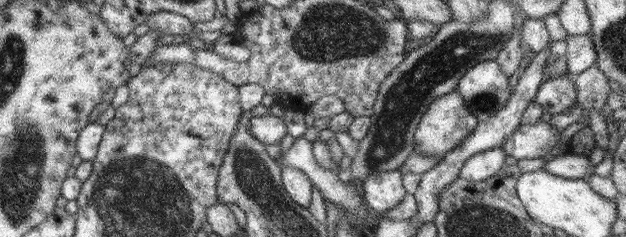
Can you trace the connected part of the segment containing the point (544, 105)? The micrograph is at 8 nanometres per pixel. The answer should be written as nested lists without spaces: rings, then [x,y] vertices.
[[[567,71],[558,77],[541,82],[533,97],[544,113],[560,113],[576,104],[573,77]]]

